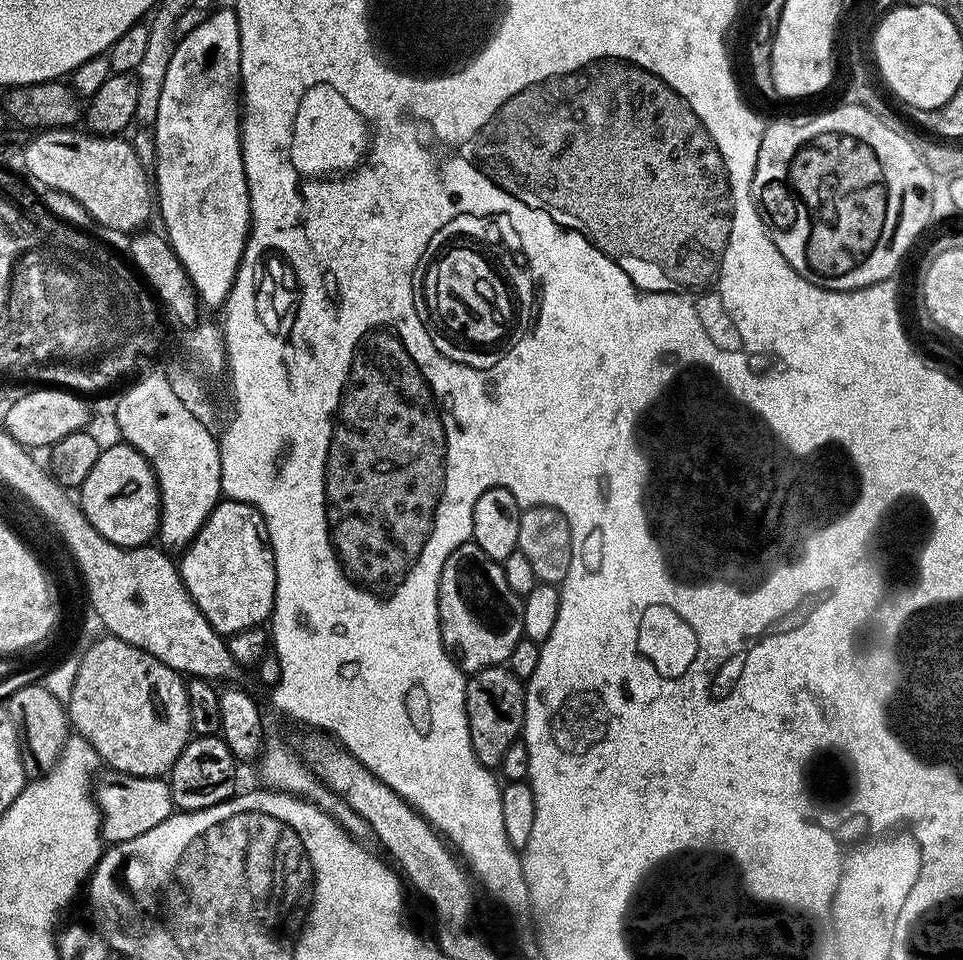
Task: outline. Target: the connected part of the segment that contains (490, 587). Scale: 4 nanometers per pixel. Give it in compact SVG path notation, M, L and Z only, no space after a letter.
M471 542L458 546L438 582L438 610L440 611L440 633L461 672L471 674L484 668L503 665L510 658L514 646L524 635L521 596L510 590L501 561L492 560L476 544Z

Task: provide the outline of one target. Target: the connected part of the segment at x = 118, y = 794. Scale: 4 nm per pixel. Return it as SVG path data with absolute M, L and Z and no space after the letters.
M122 776L108 780L94 792L96 807L100 809L100 831L105 841L113 845L138 838L146 830L154 830L158 822L166 822L173 815L174 807L168 780L155 776Z

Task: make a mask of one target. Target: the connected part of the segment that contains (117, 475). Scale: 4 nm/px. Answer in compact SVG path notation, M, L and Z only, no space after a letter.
M115 443L101 451L94 470L86 474L86 482L78 489L78 503L102 538L123 548L143 548L160 527L160 488L144 455L126 443Z

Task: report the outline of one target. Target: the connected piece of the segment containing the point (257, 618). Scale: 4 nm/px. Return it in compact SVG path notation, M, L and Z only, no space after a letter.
M227 498L221 499L220 503L217 504L216 509L209 514L204 525L198 530L198 534L193 538L191 544L183 549L181 556L184 557L179 557L178 567L180 569L182 582L186 586L190 598L198 606L198 610L202 610L202 614L206 618L208 625L210 625L214 631L219 632L221 636L227 638L233 636L235 632L241 632L247 628L261 627L261 625L271 617L272 607L276 605L276 559L272 553L272 547L268 545L266 522L262 518L260 511L257 510L253 504L243 504L237 500L229 500Z

